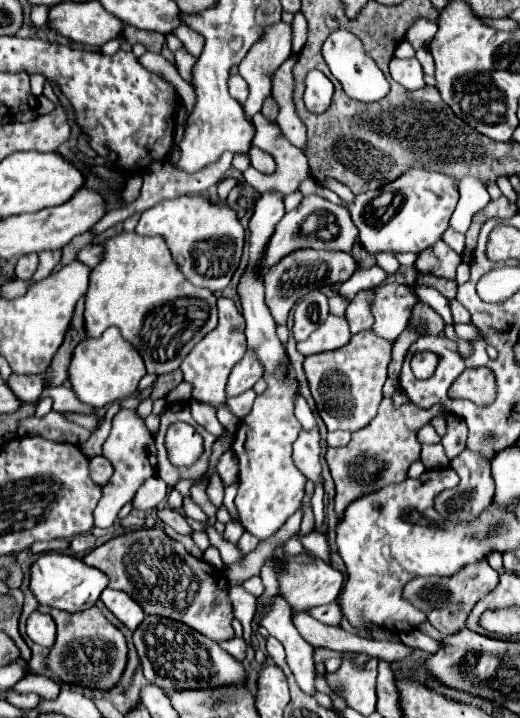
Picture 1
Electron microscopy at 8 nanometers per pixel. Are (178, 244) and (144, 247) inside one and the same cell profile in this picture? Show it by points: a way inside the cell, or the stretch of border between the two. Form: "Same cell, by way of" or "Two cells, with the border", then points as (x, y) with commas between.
Two cells, with the border (134, 233), (139, 234), (139, 236), (163, 237), (177, 268), (183, 273), (183, 276), (190, 280), (191, 284), (208, 288), (211, 292), (218, 295)

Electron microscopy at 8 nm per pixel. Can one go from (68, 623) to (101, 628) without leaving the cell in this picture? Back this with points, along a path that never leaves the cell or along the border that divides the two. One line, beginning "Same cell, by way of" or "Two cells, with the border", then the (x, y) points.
Same cell, by way of (84, 622)

